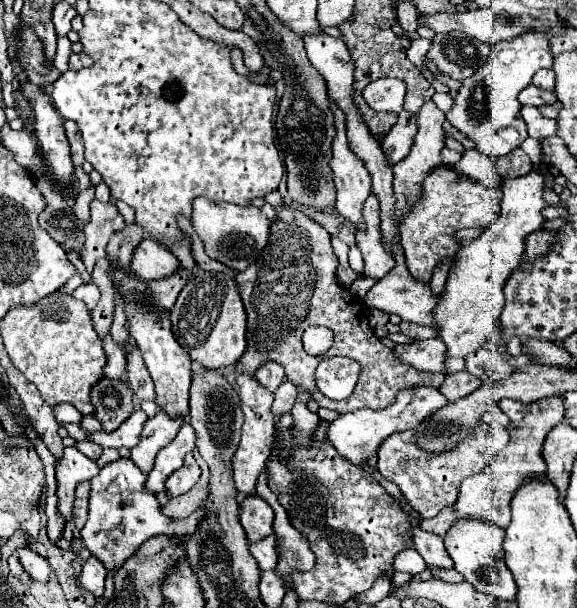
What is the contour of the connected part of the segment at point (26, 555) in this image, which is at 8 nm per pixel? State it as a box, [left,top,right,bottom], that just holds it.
[18,547,50,583]

